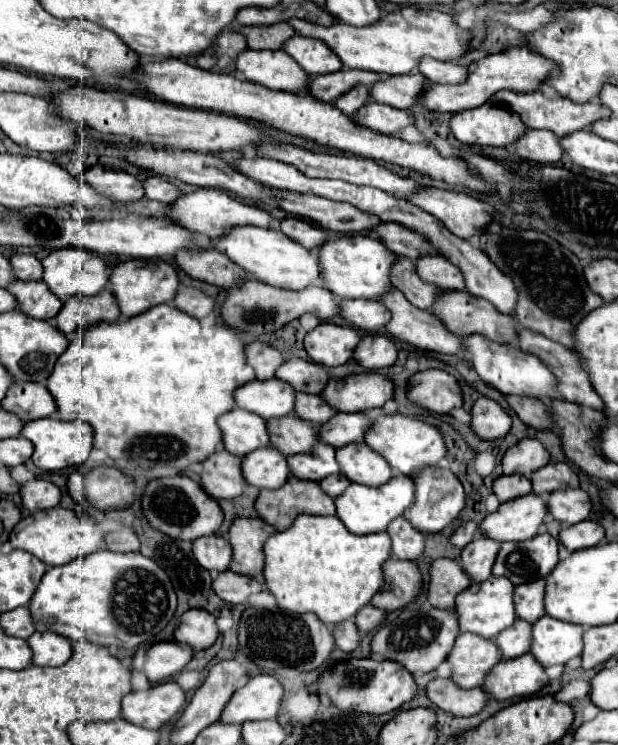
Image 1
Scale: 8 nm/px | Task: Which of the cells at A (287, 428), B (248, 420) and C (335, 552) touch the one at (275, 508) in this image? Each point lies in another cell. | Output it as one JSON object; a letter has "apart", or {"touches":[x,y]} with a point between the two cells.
{"A":"apart","B":"apart","C":{"touches":[304,513]}}

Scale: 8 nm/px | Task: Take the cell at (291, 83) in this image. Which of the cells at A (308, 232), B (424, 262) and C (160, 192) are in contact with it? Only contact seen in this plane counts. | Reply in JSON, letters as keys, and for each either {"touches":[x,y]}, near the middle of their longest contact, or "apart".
{"A":"apart","B":"apart","C":"apart"}

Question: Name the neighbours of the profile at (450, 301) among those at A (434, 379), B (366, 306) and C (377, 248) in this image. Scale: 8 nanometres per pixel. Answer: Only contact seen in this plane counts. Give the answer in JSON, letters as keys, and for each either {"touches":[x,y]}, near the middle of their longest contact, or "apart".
{"A":"apart","B":"apart","C":"apart"}

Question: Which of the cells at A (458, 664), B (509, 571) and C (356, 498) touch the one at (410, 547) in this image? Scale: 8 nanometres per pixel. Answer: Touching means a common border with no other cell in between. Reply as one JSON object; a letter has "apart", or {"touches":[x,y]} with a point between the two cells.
{"A":"apart","B":"apart","C":{"touches":[392,520]}}

